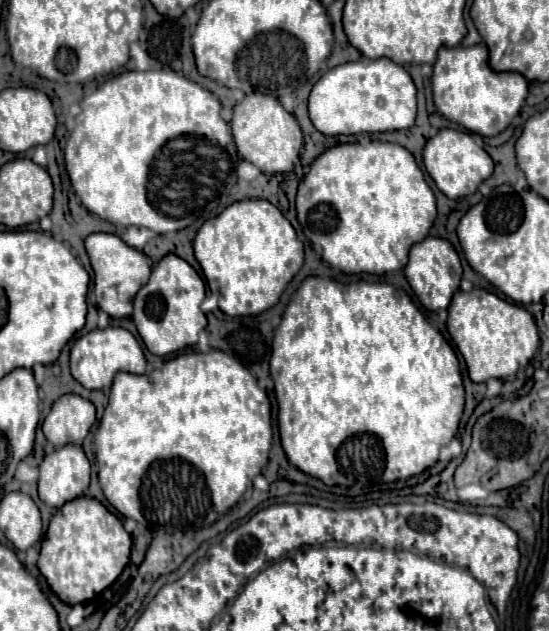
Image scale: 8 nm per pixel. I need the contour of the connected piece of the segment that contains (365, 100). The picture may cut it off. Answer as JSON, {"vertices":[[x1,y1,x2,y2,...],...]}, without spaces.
{"vertices":[[360,58,328,70,314,84,308,98,308,116,324,136,404,130,416,120,416,86,410,74,392,60]]}

